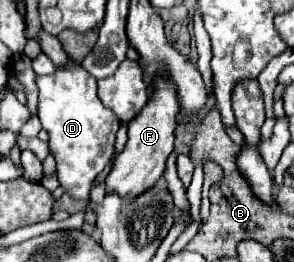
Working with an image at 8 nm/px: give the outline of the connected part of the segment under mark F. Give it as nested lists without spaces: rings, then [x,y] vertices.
[[[158,77],[154,81],[154,95],[150,95],[150,101],[138,113],[138,117],[128,123],[128,141],[122,153],[114,159],[112,169],[106,177],[106,193],[118,193],[120,199],[134,201],[134,197],[142,195],[142,191],[154,187],[154,183],[164,173],[168,155],[174,151],[176,115],[178,115],[176,87],[166,77]]]

